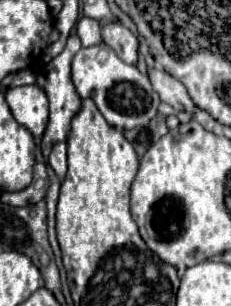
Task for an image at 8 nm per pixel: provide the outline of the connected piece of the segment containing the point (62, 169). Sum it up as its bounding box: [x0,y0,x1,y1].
[48,141,68,181]

